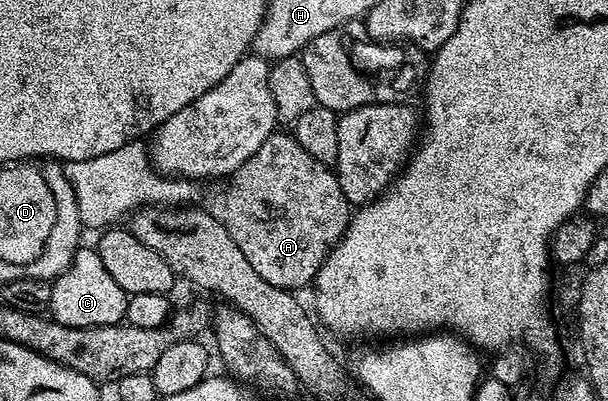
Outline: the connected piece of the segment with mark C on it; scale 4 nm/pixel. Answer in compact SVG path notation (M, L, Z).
M81 246L60 276L54 277L51 284L50 315L59 324L92 328L124 323L129 308L129 294L113 282L109 270L105 270L98 251L94 247Z

